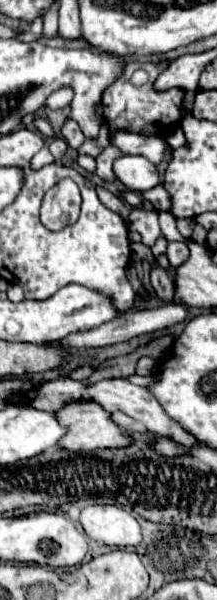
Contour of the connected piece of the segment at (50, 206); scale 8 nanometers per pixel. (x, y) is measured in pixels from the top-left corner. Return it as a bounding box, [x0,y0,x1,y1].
[42,179,78,231]

